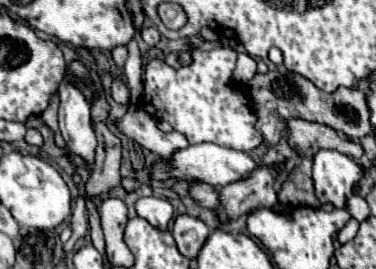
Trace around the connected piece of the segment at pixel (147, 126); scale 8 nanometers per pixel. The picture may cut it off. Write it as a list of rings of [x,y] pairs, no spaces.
[[[130,107],[124,117],[114,121],[114,125],[122,135],[126,135],[128,139],[134,139],[142,147],[154,151],[158,157],[164,157],[164,159],[168,159],[172,151],[188,147],[188,141],[182,133],[160,131],[158,121],[150,117],[144,109]]]

